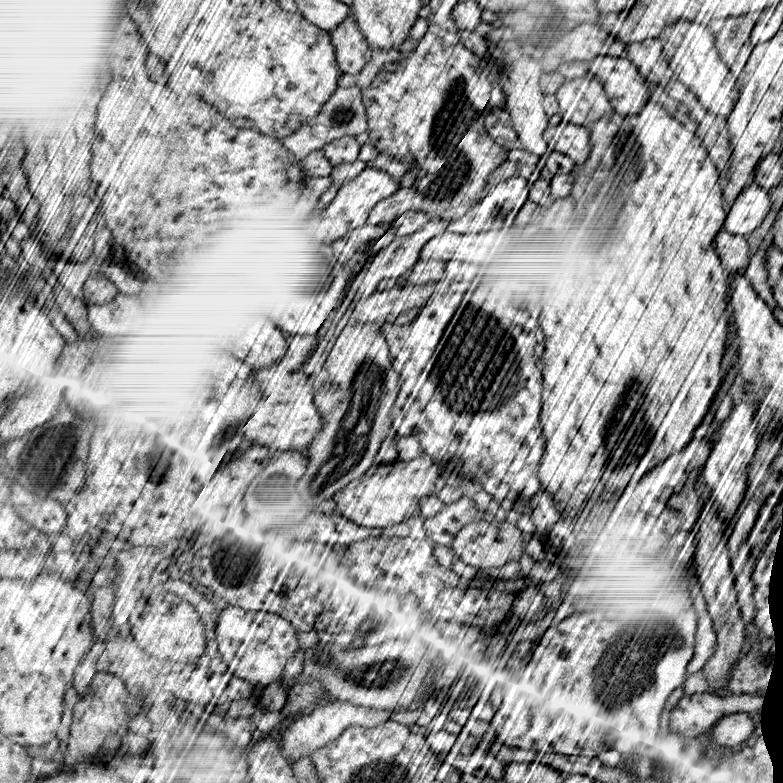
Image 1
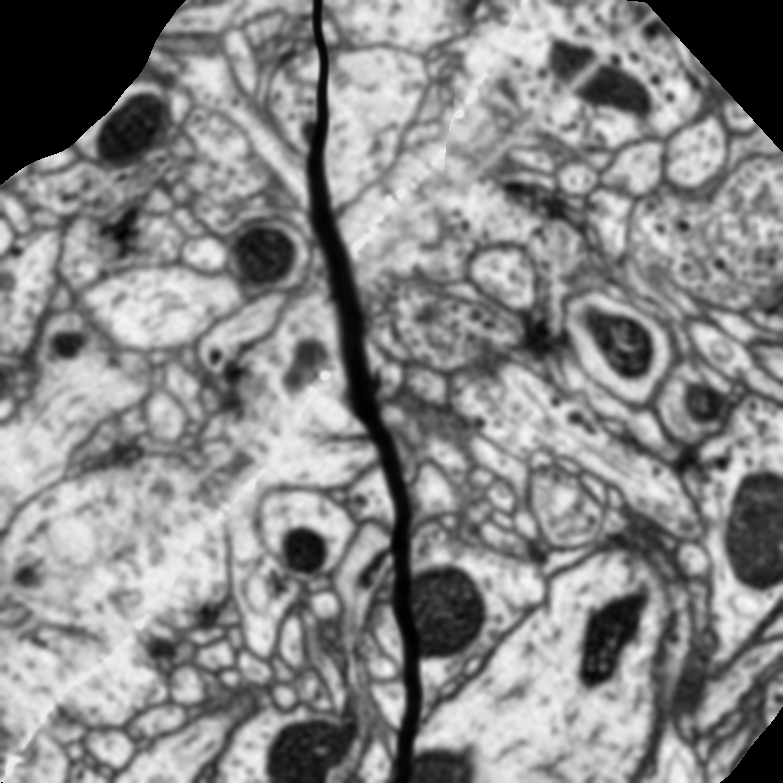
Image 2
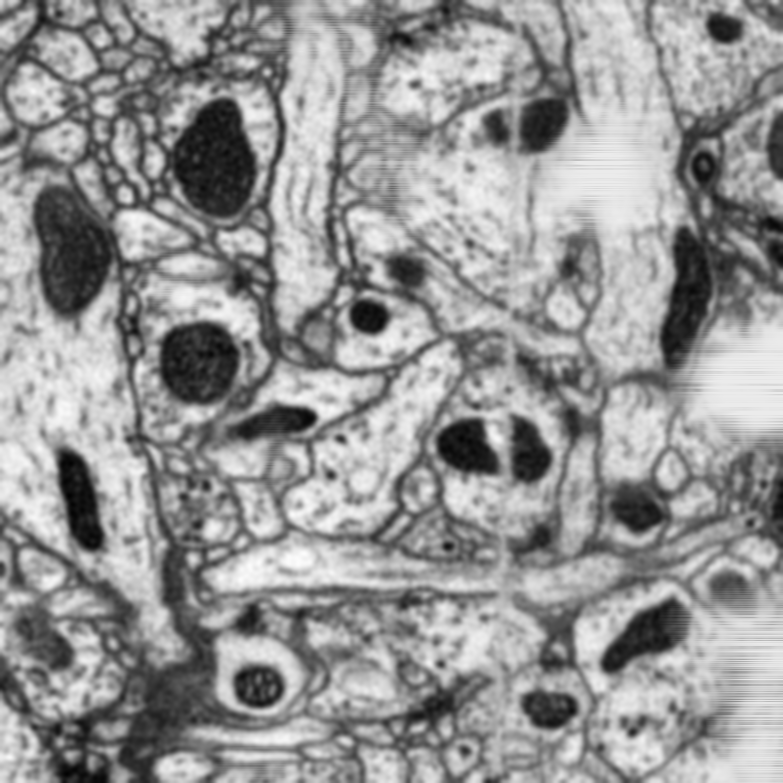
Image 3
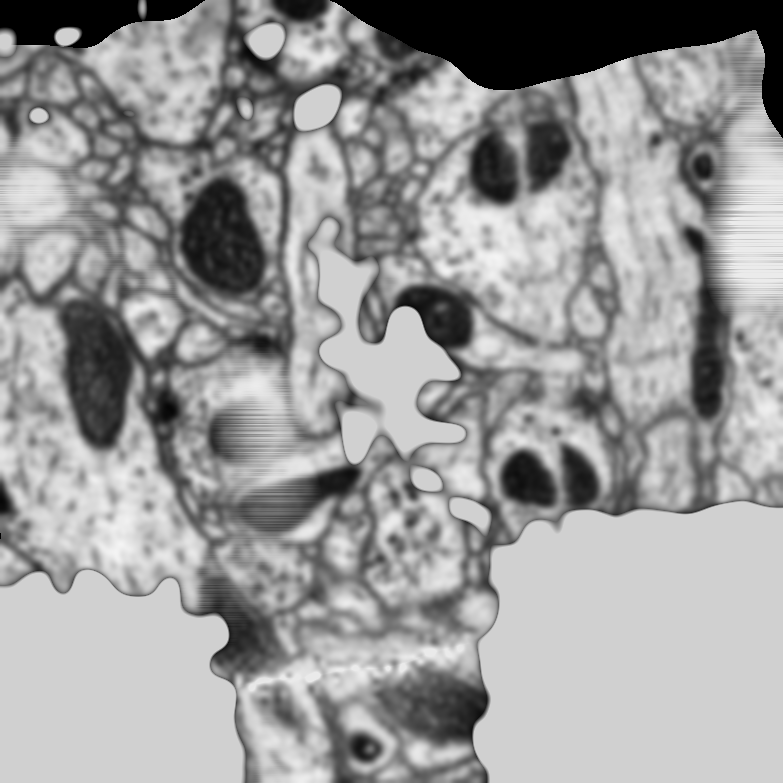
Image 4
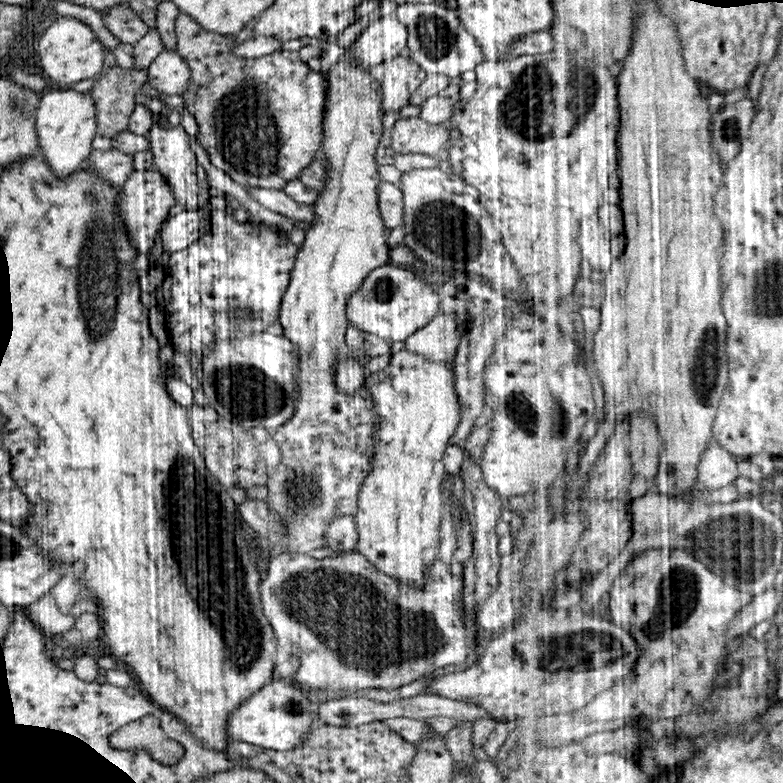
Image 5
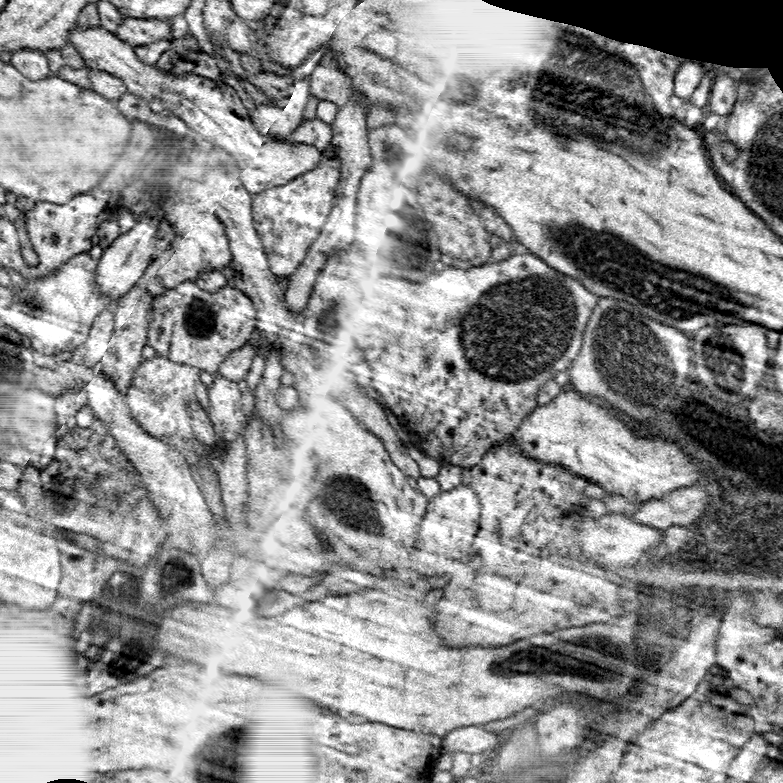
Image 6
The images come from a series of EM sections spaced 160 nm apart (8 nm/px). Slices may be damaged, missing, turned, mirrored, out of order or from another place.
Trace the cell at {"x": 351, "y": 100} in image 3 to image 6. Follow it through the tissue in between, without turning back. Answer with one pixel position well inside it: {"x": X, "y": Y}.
{"x": 118, "y": 345}

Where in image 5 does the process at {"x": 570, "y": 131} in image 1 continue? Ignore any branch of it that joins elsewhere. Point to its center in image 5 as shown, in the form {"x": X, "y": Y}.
{"x": 65, "y": 119}

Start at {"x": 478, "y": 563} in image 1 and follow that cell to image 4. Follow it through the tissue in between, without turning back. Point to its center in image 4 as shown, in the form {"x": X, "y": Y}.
{"x": 273, "y": 577}

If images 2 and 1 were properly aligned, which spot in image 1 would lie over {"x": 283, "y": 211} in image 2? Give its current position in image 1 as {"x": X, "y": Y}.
{"x": 31, "y": 516}

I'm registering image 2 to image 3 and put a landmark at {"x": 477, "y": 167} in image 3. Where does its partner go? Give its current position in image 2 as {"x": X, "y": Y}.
{"x": 118, "y": 597}

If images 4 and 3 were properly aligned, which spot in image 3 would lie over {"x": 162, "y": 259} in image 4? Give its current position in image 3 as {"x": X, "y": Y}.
{"x": 146, "y": 177}

